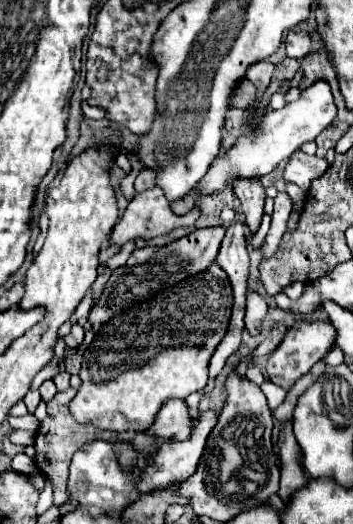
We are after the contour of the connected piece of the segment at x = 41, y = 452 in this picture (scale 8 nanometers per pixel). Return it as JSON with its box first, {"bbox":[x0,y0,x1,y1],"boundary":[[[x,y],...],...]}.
{"bbox":[36,389,124,505],"boundary":[[[66,389],[66,391],[58,391],[52,401],[48,403],[48,417],[40,423],[40,429],[36,433],[36,465],[40,471],[44,471],[46,477],[52,479],[54,483],[54,505],[62,505],[58,503],[58,497],[60,493],[64,493],[64,481],[58,483],[58,477],[68,477],[68,467],[70,467],[70,461],[72,461],[72,455],[86,443],[90,441],[96,441],[96,439],[108,439],[108,441],[124,441],[124,437],[116,435],[116,433],[110,433],[110,431],[102,431],[94,425],[82,425],[82,423],[76,423],[74,419],[70,419],[70,415],[66,413],[68,411],[68,403],[74,399],[76,395],[76,389]]]}

